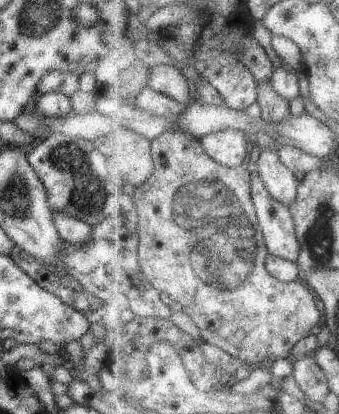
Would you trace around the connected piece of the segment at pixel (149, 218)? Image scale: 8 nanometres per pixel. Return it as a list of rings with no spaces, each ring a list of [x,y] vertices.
[[[183,130],[166,132],[153,139],[153,151],[156,170],[151,179],[139,187],[136,201],[140,212],[140,231],[142,236],[140,260],[145,273],[149,275],[149,280],[160,292],[168,293],[173,300],[183,305],[183,310],[190,315],[201,329],[201,335],[206,342],[219,346],[234,356],[244,359],[247,365],[251,367],[251,370],[263,367],[263,361],[269,359],[269,357],[274,360],[286,358],[289,353],[294,351],[302,339],[312,335],[311,331],[319,325],[319,321],[323,317],[323,311],[321,311],[321,307],[317,303],[313,288],[309,289],[307,285],[299,282],[284,282],[270,272],[267,260],[272,253],[264,234],[264,228],[260,225],[256,204],[253,201],[253,175],[251,175],[251,171],[245,164],[239,165],[239,167],[228,167],[216,161],[206,151],[201,138],[197,138],[194,134]]]

